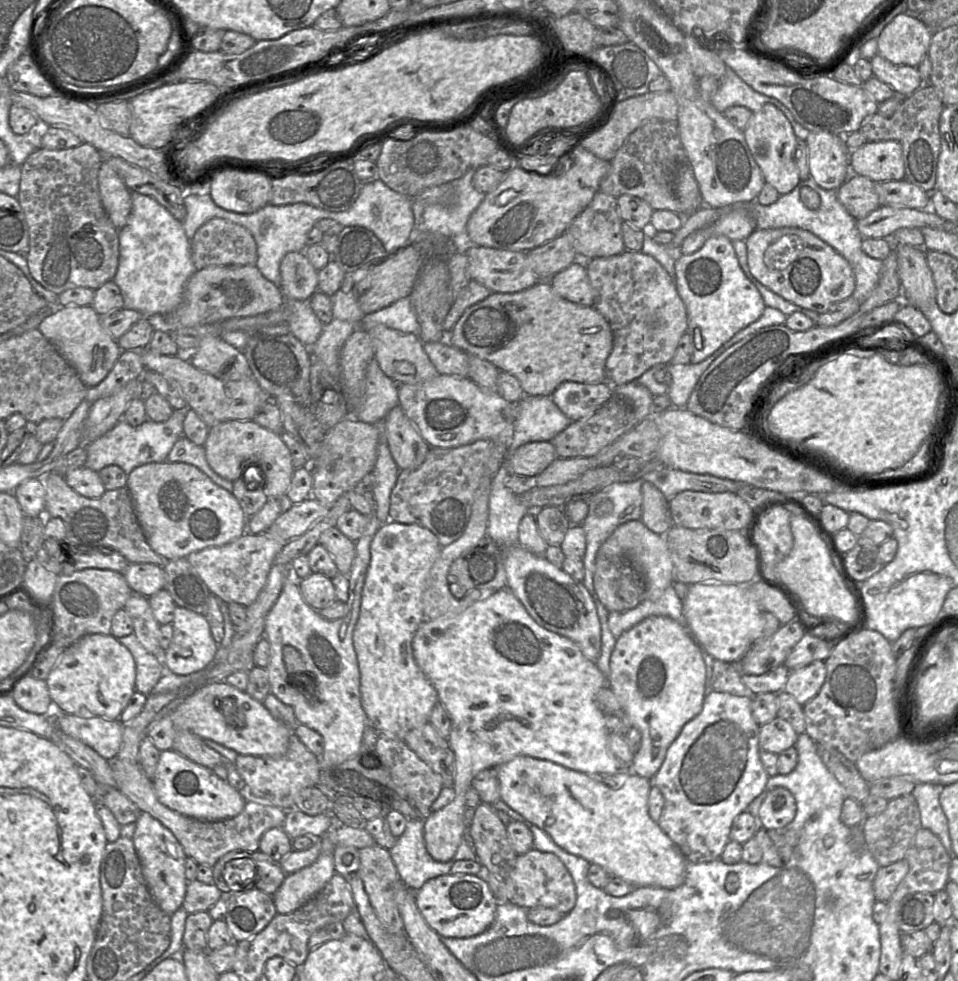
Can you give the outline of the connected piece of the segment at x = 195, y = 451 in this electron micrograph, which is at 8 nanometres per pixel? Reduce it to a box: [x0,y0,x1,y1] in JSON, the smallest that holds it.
[167,436,233,492]

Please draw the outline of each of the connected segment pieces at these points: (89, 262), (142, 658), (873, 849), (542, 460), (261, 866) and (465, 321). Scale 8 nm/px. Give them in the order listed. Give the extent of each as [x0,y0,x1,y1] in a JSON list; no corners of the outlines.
[[17,143,119,295],[117,633,164,695],[861,794,921,867],[505,441,558,476],[245,850,287,895],[446,280,613,396]]

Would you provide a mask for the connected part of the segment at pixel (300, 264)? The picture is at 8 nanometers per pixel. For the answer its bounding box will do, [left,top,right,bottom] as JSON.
[281,252,318,300]

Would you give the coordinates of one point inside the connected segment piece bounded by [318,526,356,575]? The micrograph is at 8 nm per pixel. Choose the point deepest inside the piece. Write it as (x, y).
(343, 550)

